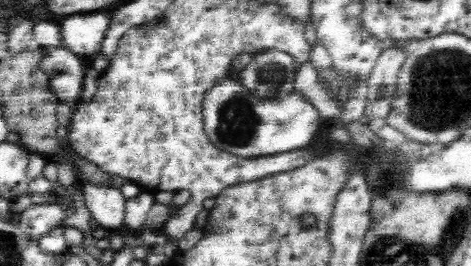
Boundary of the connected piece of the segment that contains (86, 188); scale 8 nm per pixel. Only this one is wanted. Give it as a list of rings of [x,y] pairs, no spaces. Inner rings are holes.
[[[97,180],[83,181],[82,191],[85,204],[98,226],[111,233],[120,232],[126,213],[123,193],[115,187],[97,185]]]

